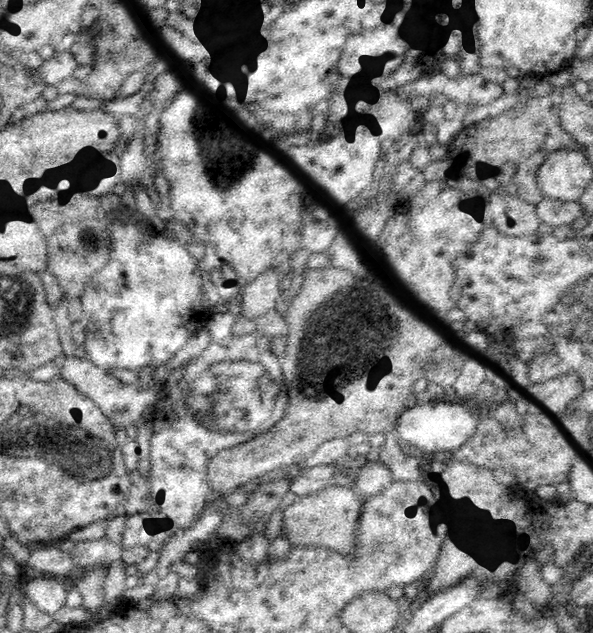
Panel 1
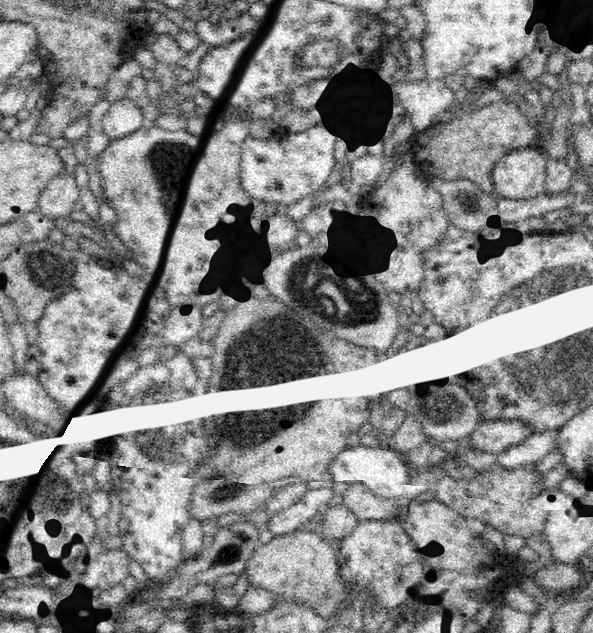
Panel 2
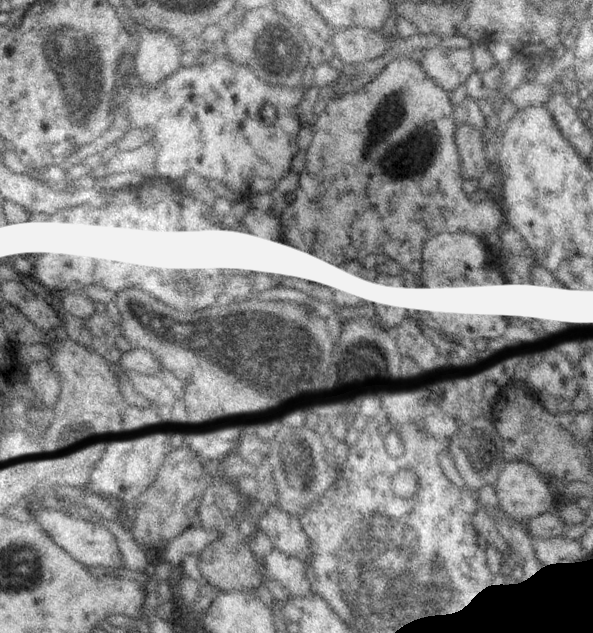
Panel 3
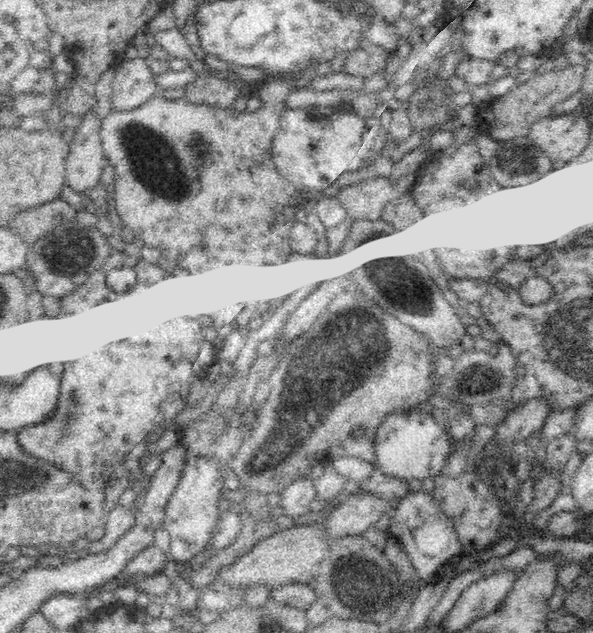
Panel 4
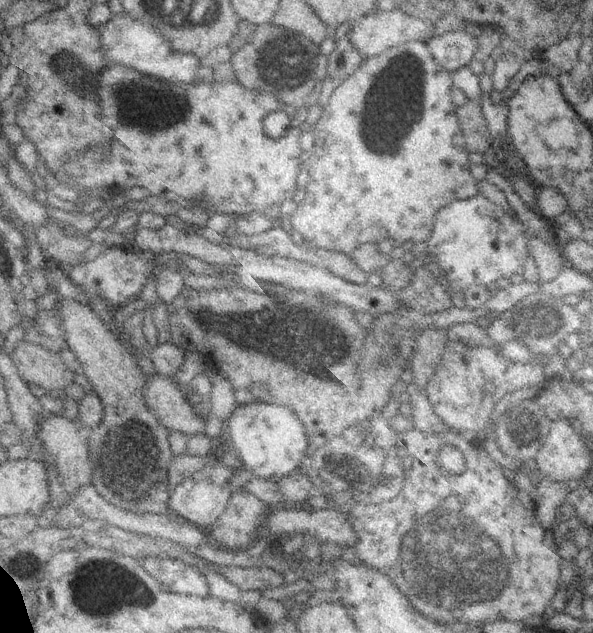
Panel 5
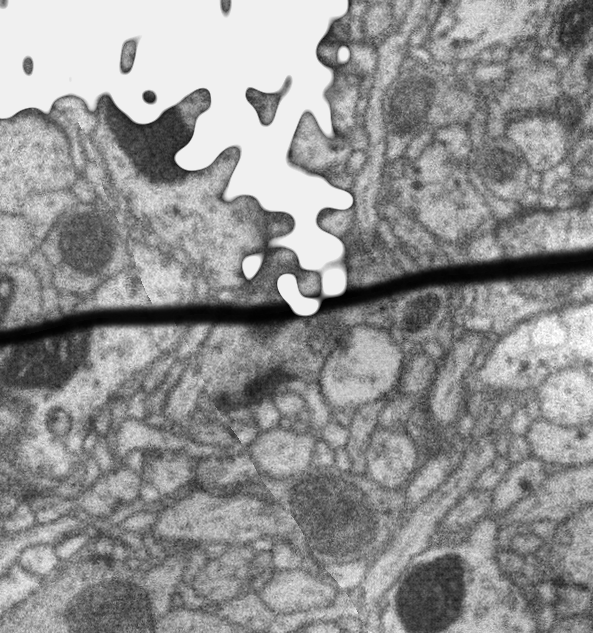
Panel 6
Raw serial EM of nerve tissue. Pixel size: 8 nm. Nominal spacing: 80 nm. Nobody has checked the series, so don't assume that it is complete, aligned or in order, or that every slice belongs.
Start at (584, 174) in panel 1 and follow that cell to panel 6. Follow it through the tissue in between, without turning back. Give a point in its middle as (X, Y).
(544, 140)

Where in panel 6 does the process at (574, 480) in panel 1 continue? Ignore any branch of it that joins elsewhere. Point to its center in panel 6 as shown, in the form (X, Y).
(570, 397)

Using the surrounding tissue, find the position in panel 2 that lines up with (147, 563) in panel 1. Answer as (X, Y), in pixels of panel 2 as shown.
(123, 607)

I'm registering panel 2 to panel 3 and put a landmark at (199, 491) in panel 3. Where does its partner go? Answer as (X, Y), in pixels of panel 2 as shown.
(447, 508)

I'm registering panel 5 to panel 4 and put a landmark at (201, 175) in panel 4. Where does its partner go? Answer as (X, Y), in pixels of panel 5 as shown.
(400, 156)

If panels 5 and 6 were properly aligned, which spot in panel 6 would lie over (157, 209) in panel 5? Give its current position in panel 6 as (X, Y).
(128, 395)

